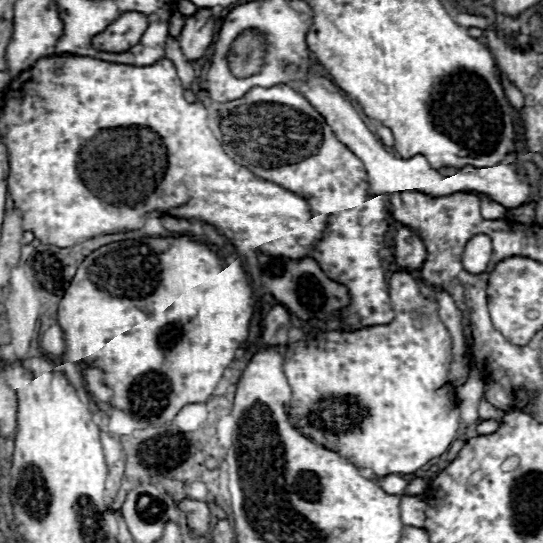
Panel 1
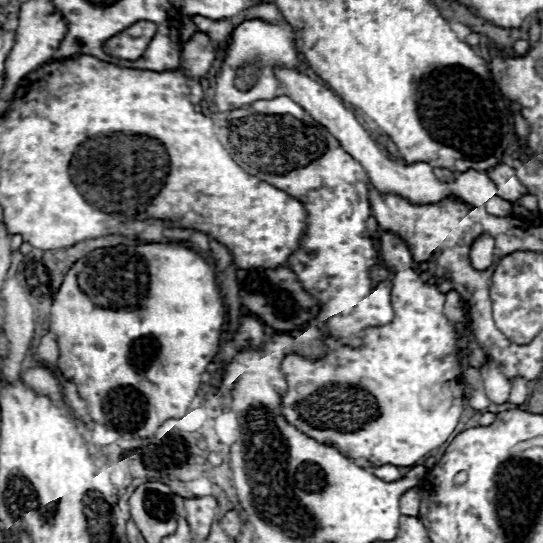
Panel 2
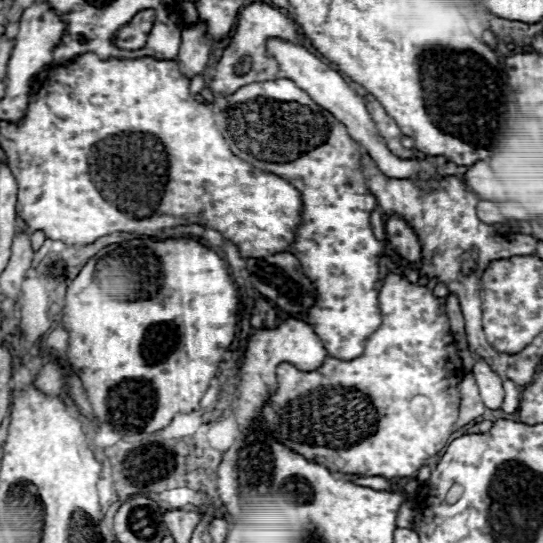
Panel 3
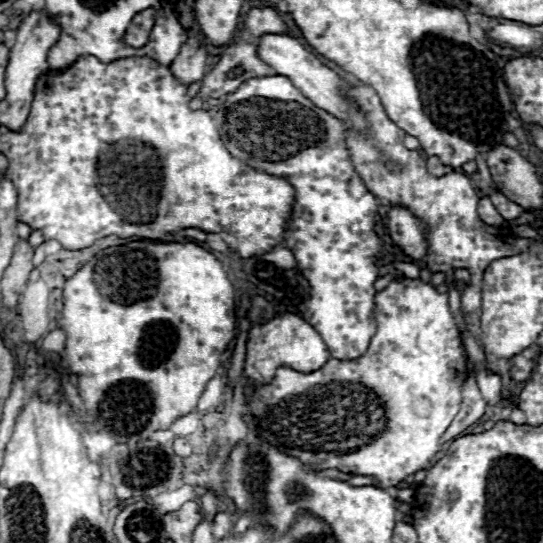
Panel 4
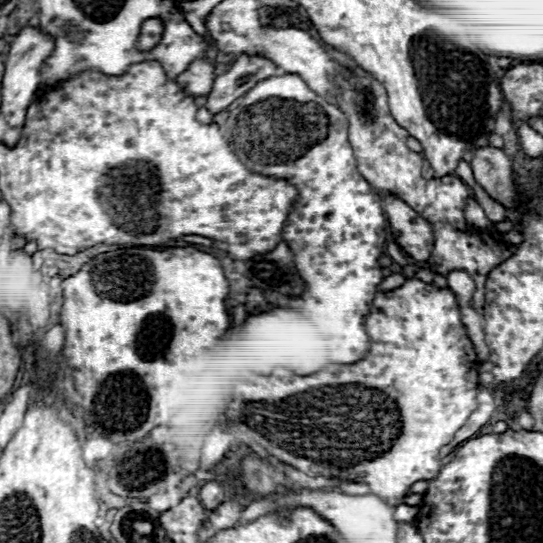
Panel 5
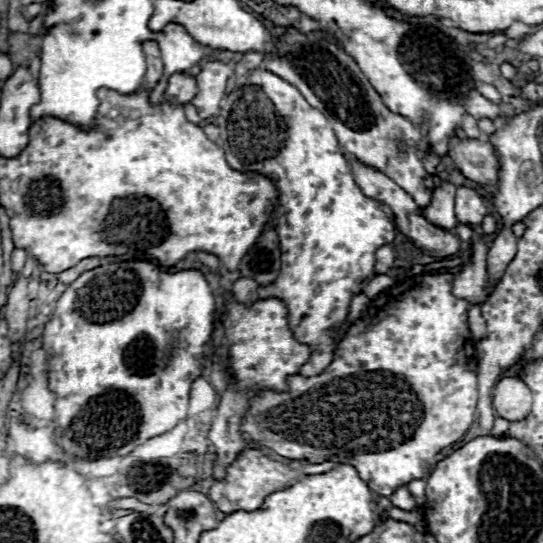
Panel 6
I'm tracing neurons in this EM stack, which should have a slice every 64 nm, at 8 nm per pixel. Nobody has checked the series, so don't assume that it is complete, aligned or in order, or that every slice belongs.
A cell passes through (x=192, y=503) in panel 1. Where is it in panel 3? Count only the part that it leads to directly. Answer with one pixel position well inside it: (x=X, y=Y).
(x=181, y=523)

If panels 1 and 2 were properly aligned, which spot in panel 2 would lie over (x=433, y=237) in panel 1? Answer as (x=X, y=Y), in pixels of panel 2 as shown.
(x=418, y=249)

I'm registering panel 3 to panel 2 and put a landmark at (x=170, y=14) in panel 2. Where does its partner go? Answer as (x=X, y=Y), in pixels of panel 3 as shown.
(x=170, y=0)

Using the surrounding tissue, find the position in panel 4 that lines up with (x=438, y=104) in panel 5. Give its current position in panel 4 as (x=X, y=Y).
(x=439, y=101)

